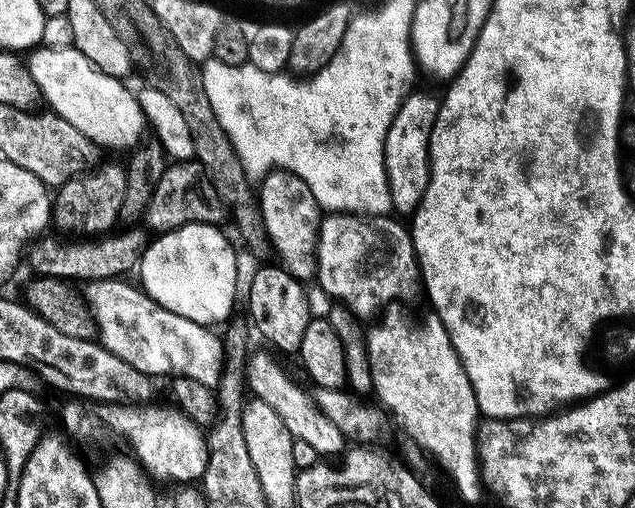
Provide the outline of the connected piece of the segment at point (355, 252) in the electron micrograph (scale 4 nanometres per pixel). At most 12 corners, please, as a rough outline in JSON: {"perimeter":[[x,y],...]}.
{"perimeter":[[329,213],[316,282],[361,319],[401,291],[411,231]]}

